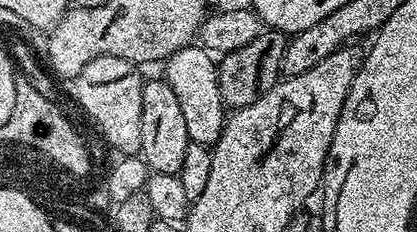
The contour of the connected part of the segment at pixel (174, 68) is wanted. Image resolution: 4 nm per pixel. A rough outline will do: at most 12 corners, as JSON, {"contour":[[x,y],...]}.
{"contour":[[198,43],[168,56],[166,82],[188,141],[214,146],[225,123],[218,69]]}

